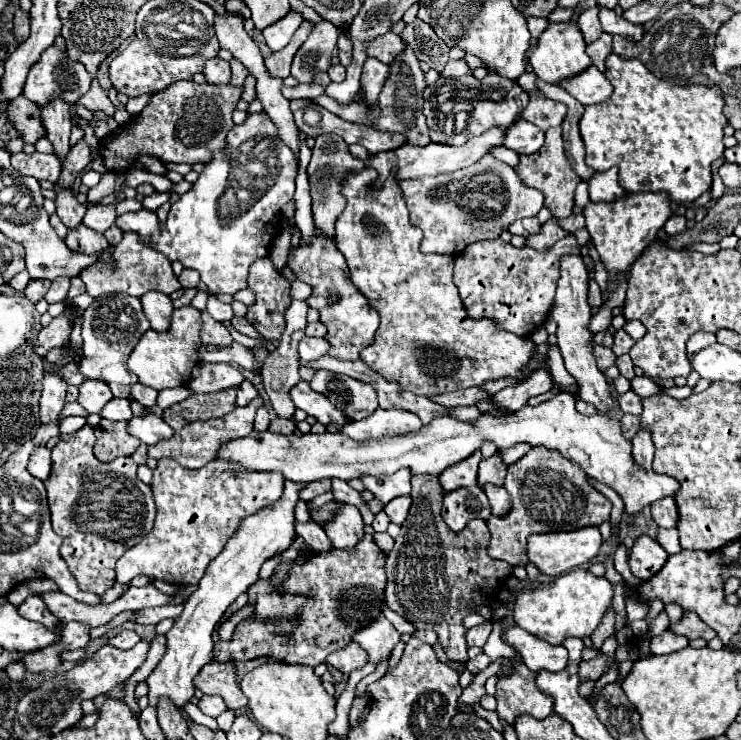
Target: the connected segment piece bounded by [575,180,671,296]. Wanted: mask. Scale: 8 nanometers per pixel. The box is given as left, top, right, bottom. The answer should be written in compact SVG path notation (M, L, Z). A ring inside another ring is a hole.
M579 180L575 190L575 204L583 210L591 240L601 256L601 264L609 274L605 290L607 296L617 290L629 266L639 258L639 254L647 248L647 244L657 238L659 228L663 228L665 220L671 216L671 202L665 200L665 194L655 192L655 194L627 194L627 198L617 200L617 204L601 204L601 202L597 204L591 202L587 194L587 182Z

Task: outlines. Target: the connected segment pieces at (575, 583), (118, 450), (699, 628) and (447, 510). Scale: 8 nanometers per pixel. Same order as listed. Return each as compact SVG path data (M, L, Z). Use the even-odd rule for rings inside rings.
M577 568L551 582L541 582L537 588L519 592L513 604L513 618L517 626L529 634L549 642L563 644L567 638L585 638L595 632L603 616L611 608L615 586L607 578L597 578L589 570Z
M101 420L95 426L95 458L99 462L111 462L119 456L131 456L139 446L139 440L127 432L127 422Z
M685 612L683 618L681 618L681 622L679 622L679 624L671 624L669 628L671 628L675 634L681 634L681 636L685 636L685 638L689 638L689 640L693 640L693 638L711 640L711 638L717 636L701 618L697 618L697 614L691 614L691 612Z
M479 486L457 488L449 494L445 494L443 520L453 532L459 532L461 528L465 528L465 524L473 518L487 520L487 516L491 516L489 500Z

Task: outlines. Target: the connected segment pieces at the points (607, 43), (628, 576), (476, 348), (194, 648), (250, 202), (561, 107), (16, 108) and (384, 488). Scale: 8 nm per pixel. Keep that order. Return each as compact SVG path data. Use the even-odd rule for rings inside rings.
M603 32L603 34L599 36L599 40L595 40L593 44L587 46L587 56L593 60L593 64L595 64L601 72L605 70L605 58L613 52L611 42L613 42L613 36L607 34L607 32Z
M622 542L617 546L613 560L615 560L615 570L623 576L623 580L627 580L629 584L639 584L639 580L629 570L629 564L627 564L627 548L623 546Z
M365 166L363 172L351 174L345 180L343 194L347 206L335 224L335 244L345 256L351 270L351 282L363 292L371 308L381 316L377 340L373 346L361 352L361 360L389 382L397 382L403 392L419 396L437 396L443 392L455 392L469 386L481 386L487 380L499 380L505 376L517 378L535 352L535 344L529 338L519 338L505 330L499 330L493 320L473 320L467 316L457 286L453 284L453 258L445 254L421 254L421 230L411 226L407 206L401 196L401 188L395 182L395 172L377 192L367 192L369 184L377 178L377 172Z
M285 480L283 496L265 512L257 512L253 516L247 516L241 522L241 530L237 530L237 536L229 540L229 544L223 548L223 552L209 564L209 570L201 578L201 584L189 596L185 602L183 614L175 620L173 628L165 634L167 636L167 654L161 658L161 662L155 666L151 676L147 678L149 686L149 704L157 706L161 696L167 696L175 706L185 706L193 694L193 678L197 676L199 668L211 662L211 650L213 650L213 628L219 622L219 618L225 614L231 602L259 578L259 568L265 560L273 558L277 552L283 552L291 546L295 540L295 504L299 502L299 492L305 484L293 484Z
M265 112L251 114L243 124L235 126L227 136L227 148L225 152L219 152L213 156L213 160L203 168L197 182L193 184L193 190L183 194L179 202L171 204L169 216L165 224L159 224L155 212L147 212L141 208L139 212L127 212L115 220L115 224L127 232L135 230L141 236L141 242L155 248L157 252L163 252L171 262L179 260L185 268L193 268L201 274L201 280L207 284L211 294L235 294L237 290L247 288L249 266L257 260L269 254L269 242L277 236L277 224L281 224L281 206L293 198L295 192L295 176L297 176L297 162L293 152L277 140L277 132L273 128L273 122ZM253 142L253 148L249 152L243 152L243 144ZM255 162L263 164L263 172L255 174L253 166Z
M529 98L529 104L525 112L521 114L523 120L535 124L543 132L547 132L549 128L561 126L565 116L567 116L565 104L549 100L549 98Z
M19 96L17 100L11 100L7 114L13 120L15 128L23 134L25 142L35 144L41 136L45 136L41 116L39 116L39 106L25 100L25 96Z
M399 470L391 476L361 476L361 482L365 490L373 492L375 500L379 500L383 506L391 502L397 496L405 496L411 492L411 472Z

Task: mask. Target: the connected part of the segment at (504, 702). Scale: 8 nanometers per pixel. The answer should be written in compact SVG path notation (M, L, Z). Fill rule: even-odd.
M519 656L507 658L511 664L511 672L505 672L497 680L497 714L507 724L513 724L517 716L531 714L537 720L547 718L553 712L553 706L541 692L537 692L537 686L533 686L533 676L525 662Z

